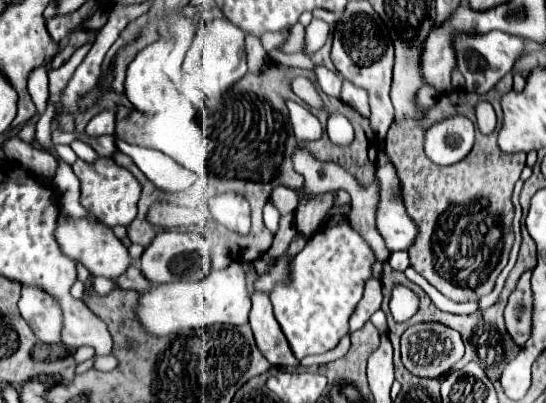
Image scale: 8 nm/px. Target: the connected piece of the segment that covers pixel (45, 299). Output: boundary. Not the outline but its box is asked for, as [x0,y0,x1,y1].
[19,285,61,345]

